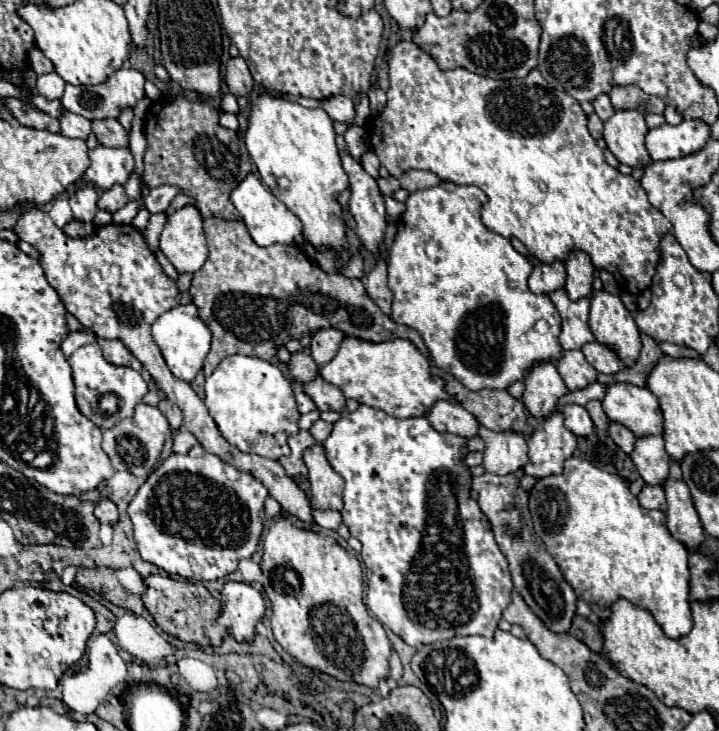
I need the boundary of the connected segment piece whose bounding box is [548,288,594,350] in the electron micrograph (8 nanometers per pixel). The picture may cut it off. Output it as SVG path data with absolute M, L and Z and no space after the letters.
M560 288L556 292L548 294L554 302L560 318L562 318L562 332L560 332L560 346L564 350L580 350L584 344L592 342L594 336L588 326L588 310L590 310L590 298L570 300L568 294Z

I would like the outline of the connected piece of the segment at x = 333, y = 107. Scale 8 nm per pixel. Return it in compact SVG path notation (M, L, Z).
M330 96L326 100L322 100L322 108L328 112L328 116L332 120L338 122L354 122L354 104L350 98L346 96Z

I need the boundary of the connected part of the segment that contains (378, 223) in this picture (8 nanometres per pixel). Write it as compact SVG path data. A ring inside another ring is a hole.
M336 136L336 146L338 146L338 152L340 152L340 158L342 158L342 166L350 178L350 198L348 198L348 208L356 220L356 234L360 236L362 244L376 254L376 248L382 240L382 234L384 234L384 228L386 228L386 210L384 210L384 196L376 184L376 180L360 166L360 162L350 156L350 152L346 150L346 142L344 142L344 136Z

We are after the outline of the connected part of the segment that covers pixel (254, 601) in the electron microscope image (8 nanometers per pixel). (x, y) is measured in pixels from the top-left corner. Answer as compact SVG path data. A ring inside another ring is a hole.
M226 582L220 594L222 608L218 624L238 642L250 642L254 638L254 626L266 610L262 594L246 582Z

